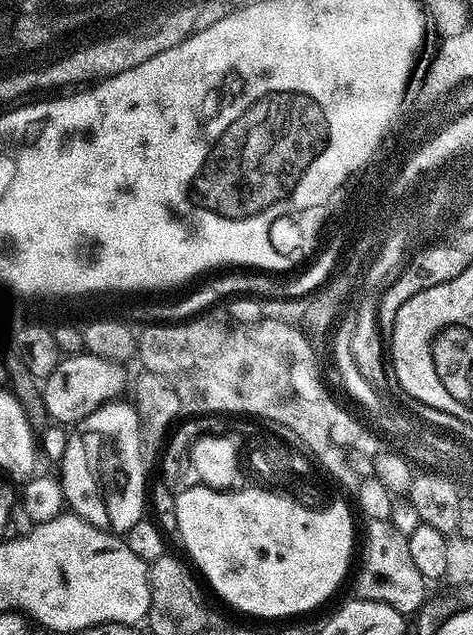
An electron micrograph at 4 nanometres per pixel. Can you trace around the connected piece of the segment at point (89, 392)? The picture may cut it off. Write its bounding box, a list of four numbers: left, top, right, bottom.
[42,351,128,427]

